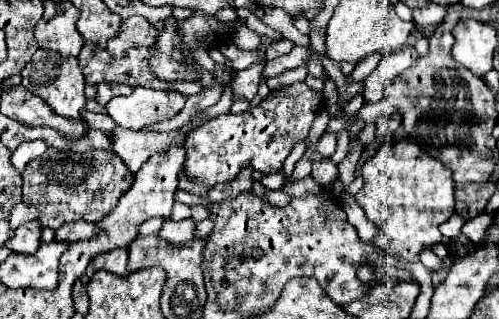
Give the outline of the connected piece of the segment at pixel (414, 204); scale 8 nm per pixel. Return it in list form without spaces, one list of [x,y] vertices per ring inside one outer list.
[[[399,139],[393,145],[383,145],[367,159],[361,167],[361,177],[365,185],[355,195],[355,201],[379,229],[373,239],[379,249],[389,255],[399,255],[405,261],[419,261],[419,253],[425,247],[443,241],[439,225],[455,213],[451,171],[447,171],[443,163],[425,155],[425,151],[409,139]]]

